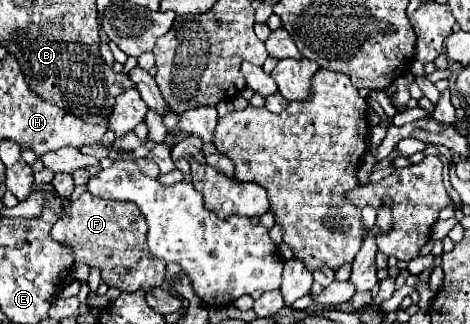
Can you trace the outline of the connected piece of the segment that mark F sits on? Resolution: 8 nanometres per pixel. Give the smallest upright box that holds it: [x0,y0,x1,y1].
[52,192,166,292]

